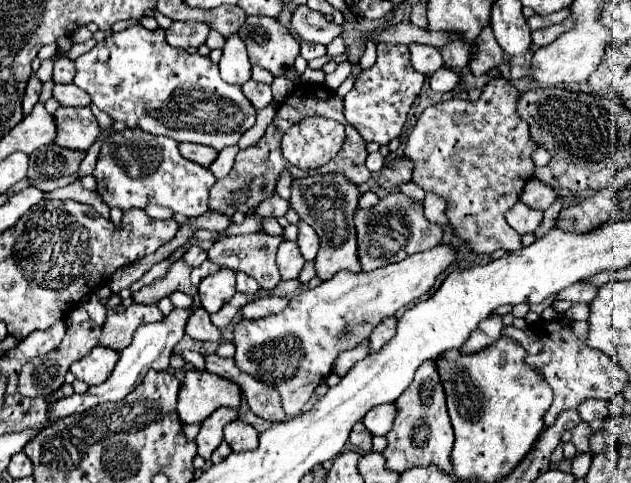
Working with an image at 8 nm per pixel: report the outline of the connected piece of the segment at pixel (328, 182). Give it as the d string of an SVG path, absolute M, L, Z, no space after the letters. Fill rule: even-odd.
M314 174L300 180L292 180L290 208L298 212L300 220L310 224L320 236L320 250L314 260L316 276L320 280L330 280L340 270L360 272L360 262L356 256L356 228L352 222L354 210L358 206L360 190L356 184L346 180L342 174Z

